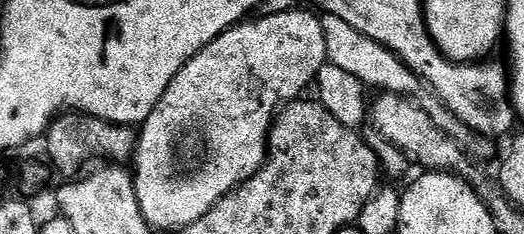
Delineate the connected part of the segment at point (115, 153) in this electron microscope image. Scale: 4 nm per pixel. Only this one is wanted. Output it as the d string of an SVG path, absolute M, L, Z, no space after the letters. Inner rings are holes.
M65 113L54 118L49 124L43 142L49 150L49 159L53 162L54 169L62 175L62 180L73 181L82 174L81 166L91 162L93 155L101 159L97 161L112 161L117 165L128 164L128 159L130 162L134 158L138 140L132 127L118 127L116 123L108 123L84 113Z

